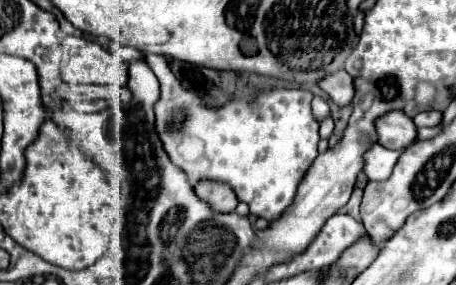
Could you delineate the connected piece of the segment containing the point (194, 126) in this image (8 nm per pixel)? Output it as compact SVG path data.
M145 55L145 61L161 83L161 97L153 107L155 133L159 135L171 163L185 171L191 187L195 187L199 181L227 183L235 191L237 199L249 205L253 215L263 219L277 219L291 205L299 181L317 157L317 143L321 137L319 123L311 113L311 91L269 89L245 99L229 99L223 107L207 107L207 103L203 103L203 99L199 99L195 91L183 87L183 83L173 75L171 65L165 57Z

